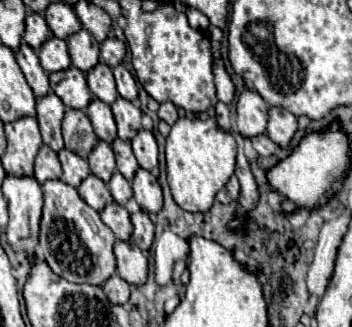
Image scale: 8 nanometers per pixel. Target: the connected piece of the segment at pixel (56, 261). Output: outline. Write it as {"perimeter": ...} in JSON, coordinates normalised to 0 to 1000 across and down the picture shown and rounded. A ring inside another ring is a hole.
{"perimeter":[[[148,550],[119,569],[125,581],[125,654],[114,679],[114,746],[131,807],[193,862],[290,875],[330,832],[330,789],[318,752],[330,722],[295,679],[284,654],[261,642],[216,587],[216,575],[182,563],[176,550]]]}

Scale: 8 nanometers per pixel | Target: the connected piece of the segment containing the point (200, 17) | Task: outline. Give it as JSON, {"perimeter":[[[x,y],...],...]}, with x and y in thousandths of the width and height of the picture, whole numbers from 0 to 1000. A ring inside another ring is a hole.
{"perimeter":[[[528,24],[528,49],[534,49],[534,67],[551,92],[585,92],[597,80],[597,61],[568,37],[568,31],[551,31],[551,24]]]}

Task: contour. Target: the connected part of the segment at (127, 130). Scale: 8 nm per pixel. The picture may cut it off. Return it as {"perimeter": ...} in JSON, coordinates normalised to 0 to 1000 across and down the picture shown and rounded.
{"perimeter":[[[335,300],[318,318],[318,343],[335,379],[335,422],[352,434],[369,434],[392,398],[403,391],[403,343],[375,312],[352,312],[352,300]]]}

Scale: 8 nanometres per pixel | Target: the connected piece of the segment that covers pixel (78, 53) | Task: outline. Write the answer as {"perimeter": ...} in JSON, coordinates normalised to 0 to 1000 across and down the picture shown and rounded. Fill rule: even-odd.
{"perimeter":[[[227,92],[193,116],[193,159],[205,196],[239,226],[284,190],[284,135],[261,116],[261,104],[250,104],[250,92]]]}

